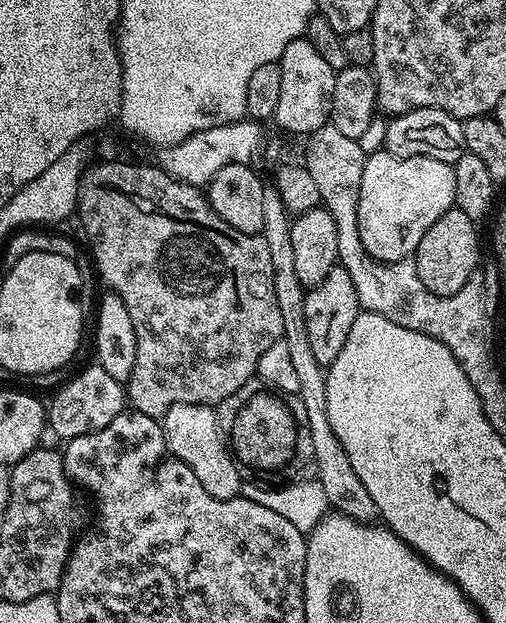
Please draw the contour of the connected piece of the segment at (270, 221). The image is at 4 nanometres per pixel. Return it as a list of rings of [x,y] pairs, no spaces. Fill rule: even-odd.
[[[265,185],[262,194],[263,230],[261,232],[266,246],[270,251],[270,262],[273,263],[274,294],[277,295],[278,310],[281,311],[283,337],[289,347],[289,355],[293,360],[293,367],[297,371],[299,400],[306,410],[306,424],[310,427],[310,438],[313,443],[312,464],[316,466],[316,479],[326,493],[329,505],[341,515],[352,517],[364,523],[371,523],[377,519],[378,513],[374,500],[367,493],[366,488],[358,479],[354,466],[350,463],[349,455],[342,448],[338,436],[334,434],[330,425],[329,412],[326,410],[327,375],[323,365],[314,358],[310,348],[310,338],[306,332],[305,300],[306,290],[298,282],[295,273],[294,250],[291,246],[290,230],[292,229],[290,213],[285,210],[285,203],[275,185]]]

